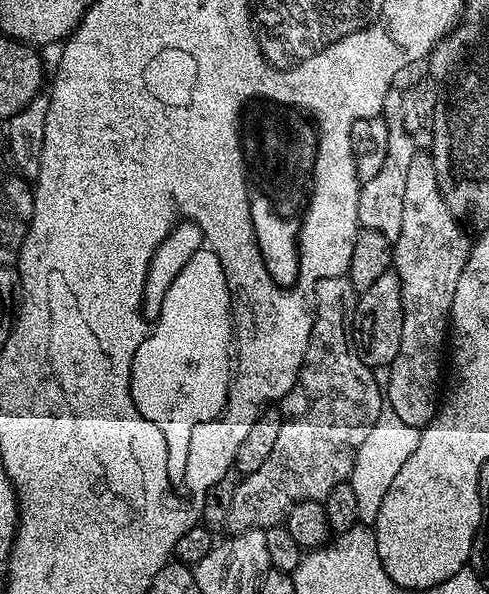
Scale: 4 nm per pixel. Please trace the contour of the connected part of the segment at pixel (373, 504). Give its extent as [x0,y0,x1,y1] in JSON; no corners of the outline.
[349,411,420,527]

